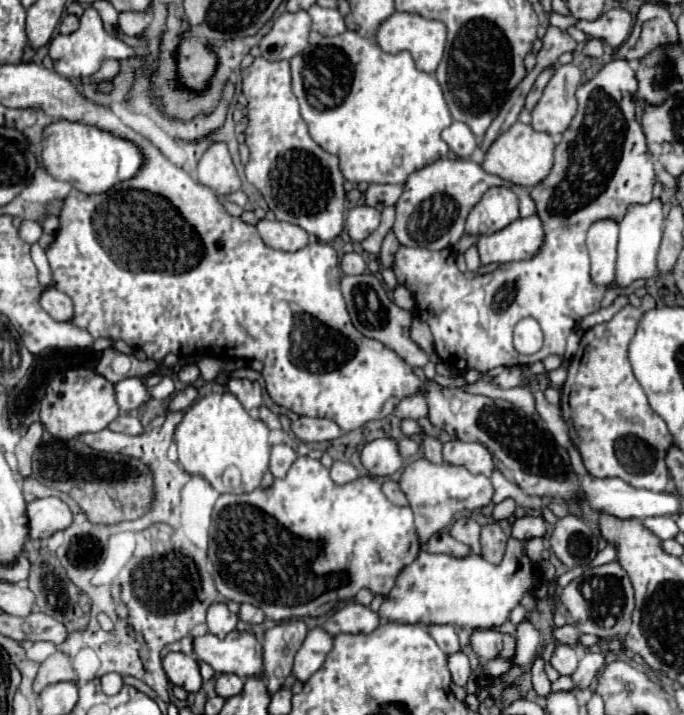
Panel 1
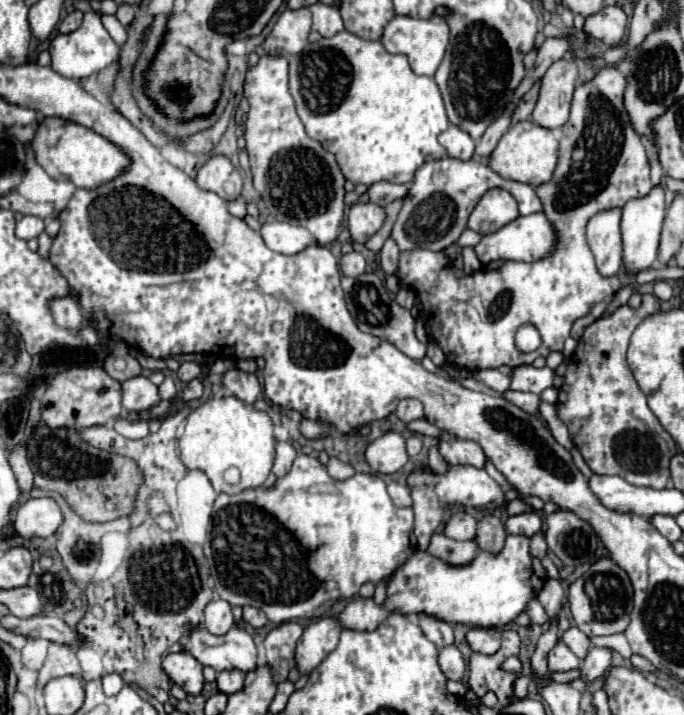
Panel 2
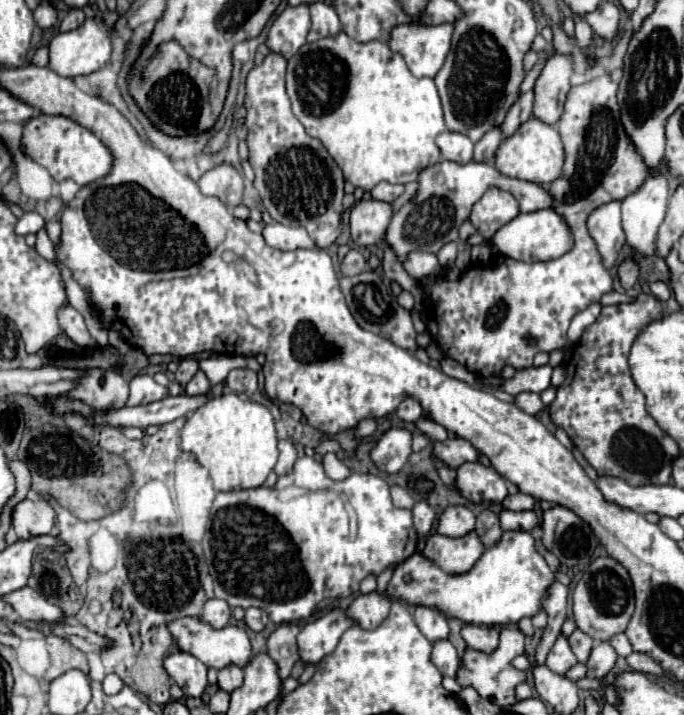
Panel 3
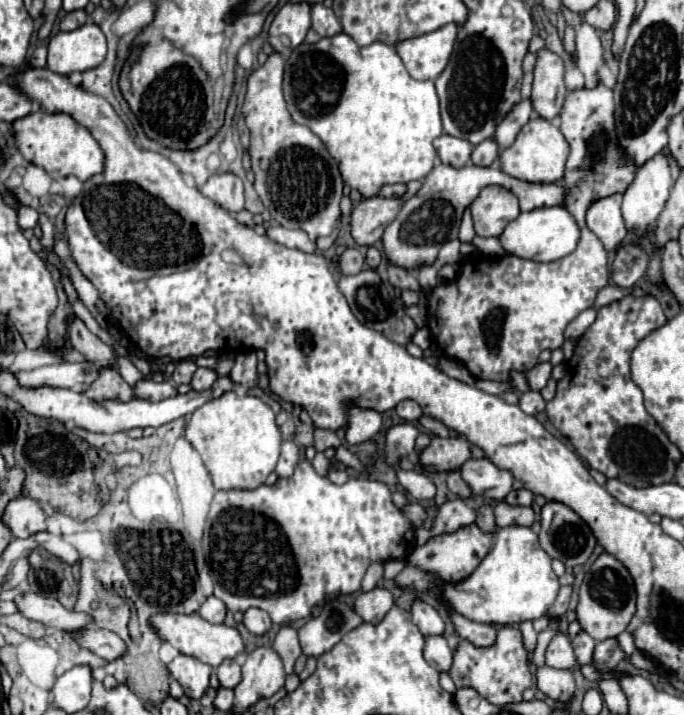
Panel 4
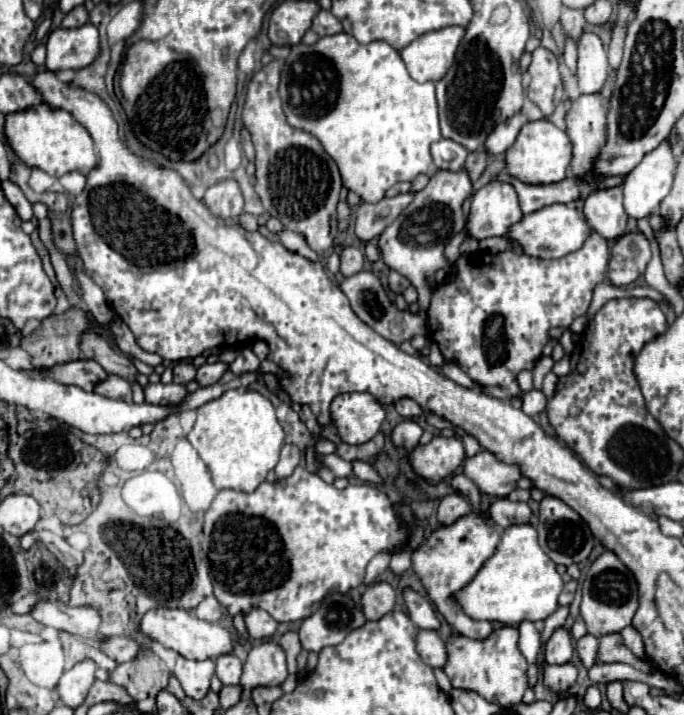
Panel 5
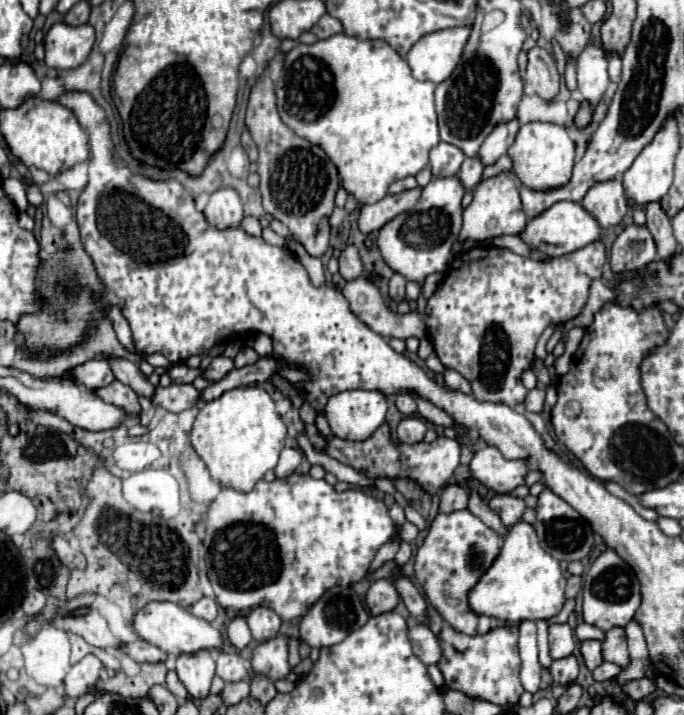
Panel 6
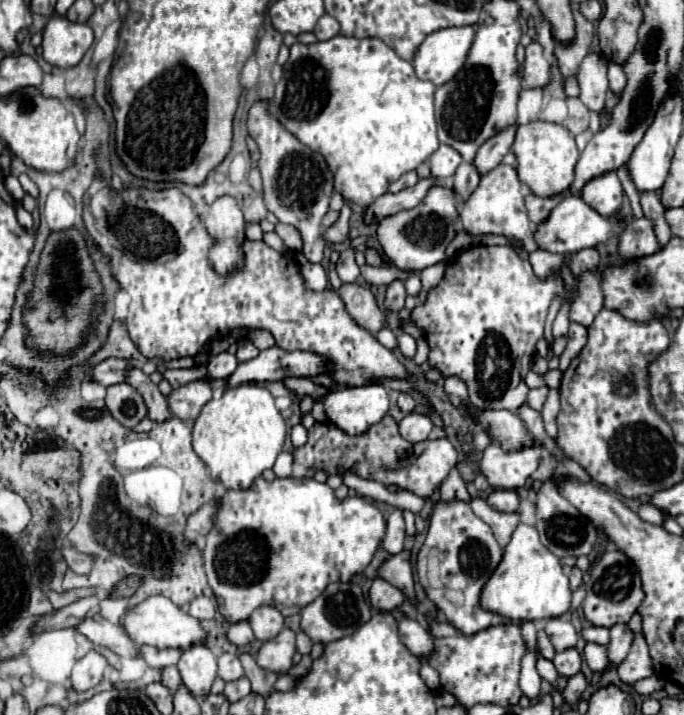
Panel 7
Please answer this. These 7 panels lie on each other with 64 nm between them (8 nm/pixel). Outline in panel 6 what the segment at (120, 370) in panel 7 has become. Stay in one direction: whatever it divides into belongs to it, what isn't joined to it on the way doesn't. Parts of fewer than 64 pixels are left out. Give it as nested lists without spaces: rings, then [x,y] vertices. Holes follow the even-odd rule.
[[[90,360],[82,366],[78,366],[74,370],[72,378],[74,378],[74,382],[86,384],[90,388],[102,388],[102,386],[108,386],[110,382],[116,380],[108,360]]]

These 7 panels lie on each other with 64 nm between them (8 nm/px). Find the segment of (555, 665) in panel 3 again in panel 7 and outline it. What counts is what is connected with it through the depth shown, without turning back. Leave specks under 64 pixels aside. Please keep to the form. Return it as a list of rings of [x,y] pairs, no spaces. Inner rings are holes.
[[[558,616],[558,618],[546,620],[544,632],[552,640],[556,652],[562,652],[566,648],[572,648],[578,642],[578,632],[574,630],[574,626],[572,626],[572,622],[570,622],[568,616]]]

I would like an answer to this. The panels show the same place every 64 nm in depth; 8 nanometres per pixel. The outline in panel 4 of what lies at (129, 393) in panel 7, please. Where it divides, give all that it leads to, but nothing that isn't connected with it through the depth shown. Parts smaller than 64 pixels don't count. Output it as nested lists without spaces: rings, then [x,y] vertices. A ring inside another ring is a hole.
[[[102,368],[98,380],[92,384],[92,388],[86,394],[92,400],[104,400],[104,398],[114,398],[122,402],[132,400],[132,388],[114,368]]]

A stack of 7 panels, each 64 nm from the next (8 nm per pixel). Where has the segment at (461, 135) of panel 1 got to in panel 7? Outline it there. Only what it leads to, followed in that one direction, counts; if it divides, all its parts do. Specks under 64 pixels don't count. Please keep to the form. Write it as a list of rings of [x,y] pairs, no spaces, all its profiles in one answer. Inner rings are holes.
[[[442,144],[442,146],[430,156],[432,176],[434,176],[434,178],[440,178],[440,180],[446,180],[446,178],[454,176],[456,168],[460,166],[460,162],[462,162],[462,156],[460,156],[454,148]]]

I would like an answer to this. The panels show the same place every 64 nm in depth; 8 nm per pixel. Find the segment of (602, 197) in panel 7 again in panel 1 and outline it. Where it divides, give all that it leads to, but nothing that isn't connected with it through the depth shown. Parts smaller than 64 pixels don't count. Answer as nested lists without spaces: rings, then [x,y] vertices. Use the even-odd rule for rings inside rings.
[[[596,220],[586,238],[586,246],[592,260],[592,280],[596,284],[610,284],[616,276],[616,244],[618,244],[618,222]]]

